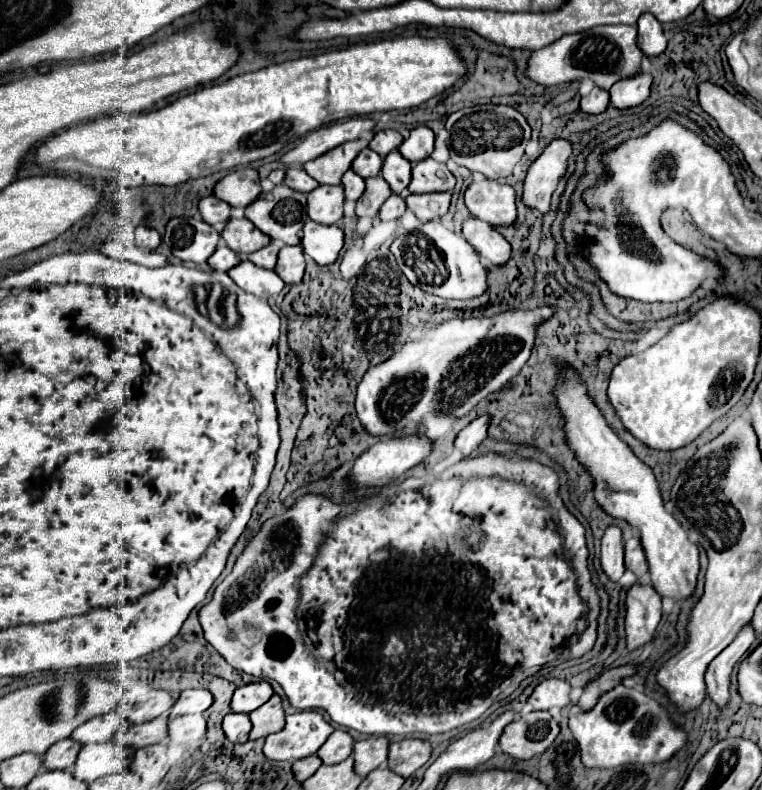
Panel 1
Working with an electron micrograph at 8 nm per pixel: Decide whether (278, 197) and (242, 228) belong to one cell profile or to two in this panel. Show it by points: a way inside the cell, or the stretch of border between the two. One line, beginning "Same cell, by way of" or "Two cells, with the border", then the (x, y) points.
Two cells, with the border (245, 218), (249, 219), (253, 223), (253, 226), (256, 226), (258, 229), (260, 229), (262, 233), (268, 235), (268, 237), (270, 237), (271, 240)

